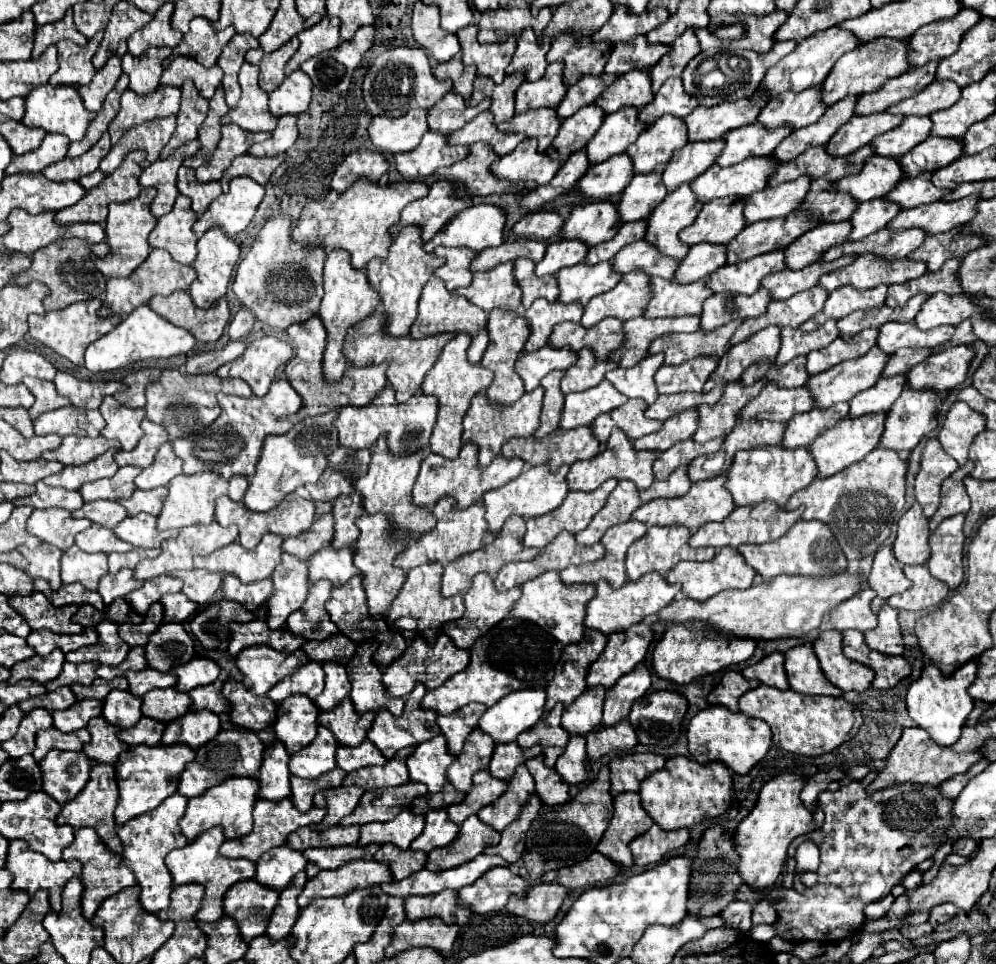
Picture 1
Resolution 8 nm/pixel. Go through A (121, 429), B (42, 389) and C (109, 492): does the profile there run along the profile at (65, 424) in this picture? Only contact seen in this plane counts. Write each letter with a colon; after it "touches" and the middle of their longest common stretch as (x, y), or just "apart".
A: touches (104, 421)
B: touches (51, 410)
C: apart

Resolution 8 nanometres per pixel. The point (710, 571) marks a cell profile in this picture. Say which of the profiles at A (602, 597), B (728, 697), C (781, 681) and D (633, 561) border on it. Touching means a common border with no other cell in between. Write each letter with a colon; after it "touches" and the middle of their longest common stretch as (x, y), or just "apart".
A: touches (672, 583)
B: apart
C: apart
D: touches (691, 560)

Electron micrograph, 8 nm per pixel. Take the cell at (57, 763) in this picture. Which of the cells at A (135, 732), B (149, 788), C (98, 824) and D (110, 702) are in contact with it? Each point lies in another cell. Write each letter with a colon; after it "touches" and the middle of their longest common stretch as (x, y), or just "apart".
A: apart
B: apart
C: touches (82, 788)
D: apart

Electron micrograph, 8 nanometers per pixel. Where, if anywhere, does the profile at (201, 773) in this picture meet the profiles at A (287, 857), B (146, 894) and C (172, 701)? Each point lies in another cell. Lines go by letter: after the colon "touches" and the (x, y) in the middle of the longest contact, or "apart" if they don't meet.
A: apart
B: touches (182, 795)
C: apart

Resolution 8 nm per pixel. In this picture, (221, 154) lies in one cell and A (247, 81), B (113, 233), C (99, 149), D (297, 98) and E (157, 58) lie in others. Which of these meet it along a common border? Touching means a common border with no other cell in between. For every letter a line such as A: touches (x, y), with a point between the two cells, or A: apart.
A: touches (233, 123)
B: apart
C: apart
D: apart
E: apart

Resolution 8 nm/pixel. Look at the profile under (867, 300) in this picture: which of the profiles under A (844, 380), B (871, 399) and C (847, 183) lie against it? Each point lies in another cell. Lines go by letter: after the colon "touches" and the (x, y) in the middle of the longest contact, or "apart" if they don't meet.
A: apart
B: apart
C: apart

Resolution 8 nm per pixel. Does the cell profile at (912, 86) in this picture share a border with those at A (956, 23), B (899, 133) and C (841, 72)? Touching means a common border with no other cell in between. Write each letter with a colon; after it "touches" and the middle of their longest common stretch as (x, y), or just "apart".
A: touches (924, 64)
B: apart
C: touches (884, 84)

